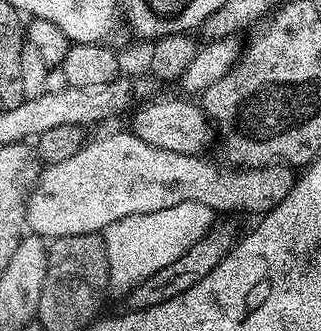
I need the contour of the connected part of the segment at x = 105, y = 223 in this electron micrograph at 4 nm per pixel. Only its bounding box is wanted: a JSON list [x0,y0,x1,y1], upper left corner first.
[27,131,297,240]

